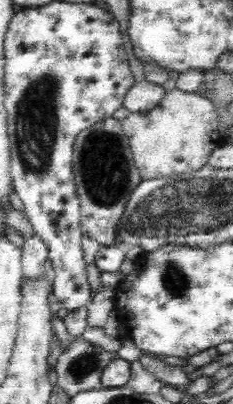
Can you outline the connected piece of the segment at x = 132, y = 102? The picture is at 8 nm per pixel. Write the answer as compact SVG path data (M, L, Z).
M135 82L124 97L124 107L129 113L145 114L158 107L162 97L166 94L163 86L153 82Z

